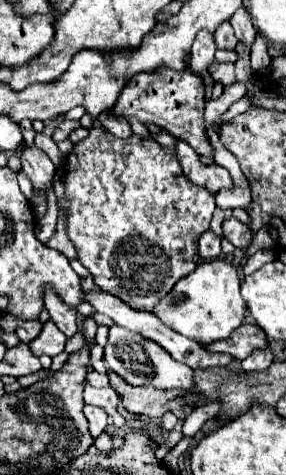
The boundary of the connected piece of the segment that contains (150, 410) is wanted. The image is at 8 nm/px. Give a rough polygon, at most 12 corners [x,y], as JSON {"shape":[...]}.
{"shape":[[114,371],[110,387],[128,413],[160,419],[172,411],[186,419],[188,391],[134,387]]}

